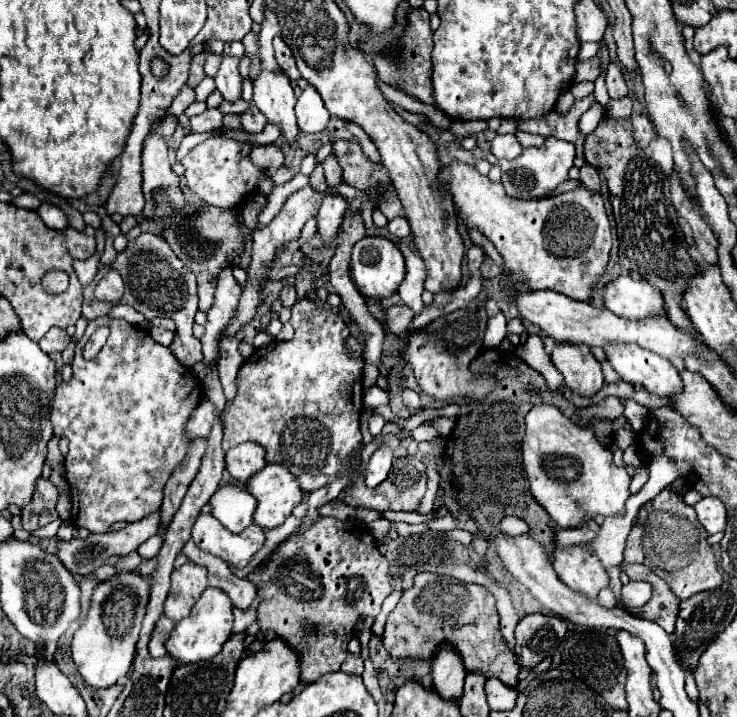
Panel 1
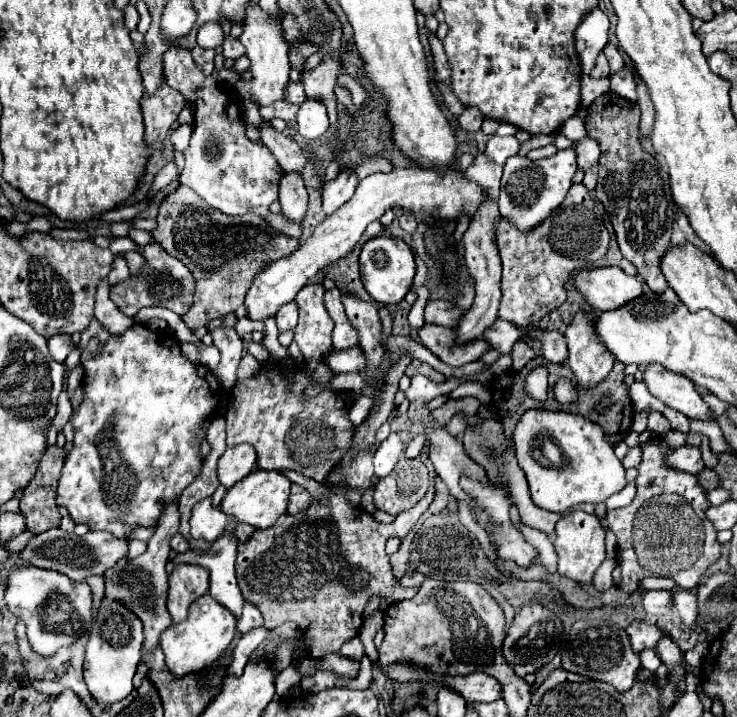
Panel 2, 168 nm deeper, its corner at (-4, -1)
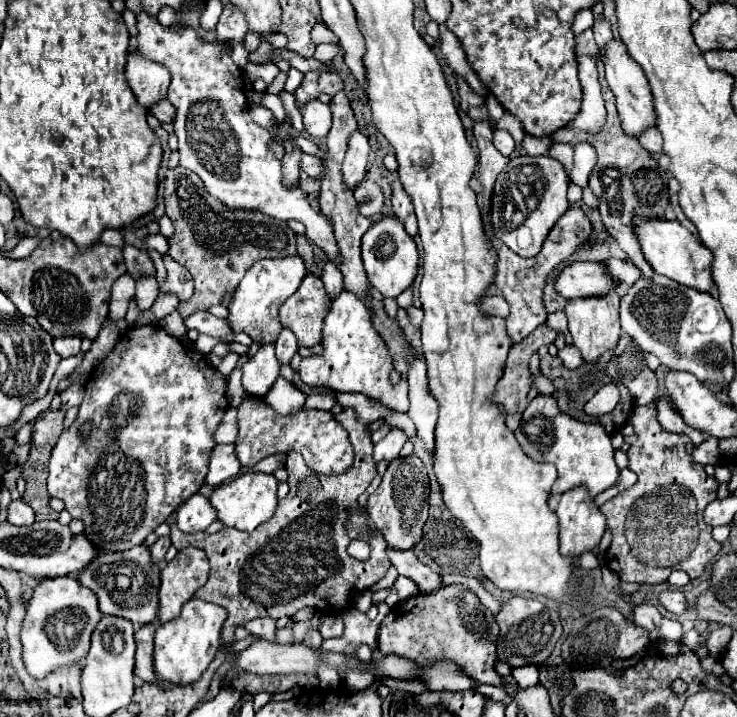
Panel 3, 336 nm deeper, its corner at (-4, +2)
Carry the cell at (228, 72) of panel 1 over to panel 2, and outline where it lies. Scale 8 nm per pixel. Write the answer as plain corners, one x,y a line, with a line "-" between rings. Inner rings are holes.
230,36
224,38
222,48
224,48
222,56
224,56
226,60
236,60
236,58
244,56
244,46
240,44
240,40
234,40
234,38
230,38

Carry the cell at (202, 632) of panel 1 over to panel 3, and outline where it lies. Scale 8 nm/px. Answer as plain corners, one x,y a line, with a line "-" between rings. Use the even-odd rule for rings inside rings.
190,599
176,619
162,623
156,629
154,655
152,655
156,677
160,681
174,685
190,685
192,681
198,681
222,645
220,629
224,625
224,619
226,613
218,605
200,599

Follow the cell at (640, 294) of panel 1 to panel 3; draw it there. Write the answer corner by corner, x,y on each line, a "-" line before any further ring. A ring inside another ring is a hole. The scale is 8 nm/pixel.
570,263
554,279
554,289
564,299
608,293
612,277
602,263

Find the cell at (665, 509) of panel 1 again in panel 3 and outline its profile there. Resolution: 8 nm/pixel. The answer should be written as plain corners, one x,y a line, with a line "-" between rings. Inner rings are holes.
656,405
634,407
630,417
636,441
626,451
628,469
638,475
634,487
618,493
600,509
608,517
612,543
606,551
606,565
622,583
658,583
654,569
682,569
696,579
720,551
720,543
712,539
712,527
704,525
702,513
716,499
718,483
694,463
694,443
686,435
666,431
656,417

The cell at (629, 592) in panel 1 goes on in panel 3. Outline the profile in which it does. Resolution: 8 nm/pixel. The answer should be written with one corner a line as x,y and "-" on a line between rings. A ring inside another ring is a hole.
662,591
658,599
674,615
682,615
686,611
686,595
682,591

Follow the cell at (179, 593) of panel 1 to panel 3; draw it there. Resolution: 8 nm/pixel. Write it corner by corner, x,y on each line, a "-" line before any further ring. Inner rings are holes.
188,547
178,551
178,555
168,561
160,571
160,589
158,589
158,623
170,621
180,615
180,609
194,593
208,581
208,559
202,549

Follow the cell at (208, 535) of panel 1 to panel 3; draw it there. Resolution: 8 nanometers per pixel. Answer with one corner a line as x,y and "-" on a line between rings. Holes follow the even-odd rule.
194,493
176,509
176,525
184,533
204,531
212,521
216,521
216,509
202,493

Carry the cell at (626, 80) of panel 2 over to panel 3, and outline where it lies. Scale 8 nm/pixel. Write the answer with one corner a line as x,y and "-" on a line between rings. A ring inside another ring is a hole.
620,39
608,41
604,45
604,53
600,55
600,59
604,61
604,67
606,67
606,81
610,85
610,91
616,97
616,107
618,107
618,115
620,115
620,121
622,121
622,129
624,129
626,135
638,137
642,131
656,125
652,93
650,93
648,81
644,79
644,71
640,69
640,65
636,65
628,57
628,53
624,49
624,43

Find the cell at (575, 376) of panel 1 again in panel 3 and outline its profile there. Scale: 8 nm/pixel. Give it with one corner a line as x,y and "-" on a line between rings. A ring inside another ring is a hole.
612,285
612,289
606,295
580,297
580,299
570,299
566,303
564,311
568,317
568,329
574,339
574,347
580,349
586,363
594,363
604,351
616,347
616,341
620,339
618,307
620,307
620,295
616,285

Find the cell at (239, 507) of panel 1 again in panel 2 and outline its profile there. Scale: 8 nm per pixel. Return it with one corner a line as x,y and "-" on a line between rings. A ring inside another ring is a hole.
226,532
212,544
208,550
200,552
186,552
176,554
170,558
172,564
196,564
206,566
210,570
210,594
214,600
218,600
222,606
226,606
236,618
242,612
244,598
240,594
238,582
236,582
236,556
238,556
238,544
236,534

